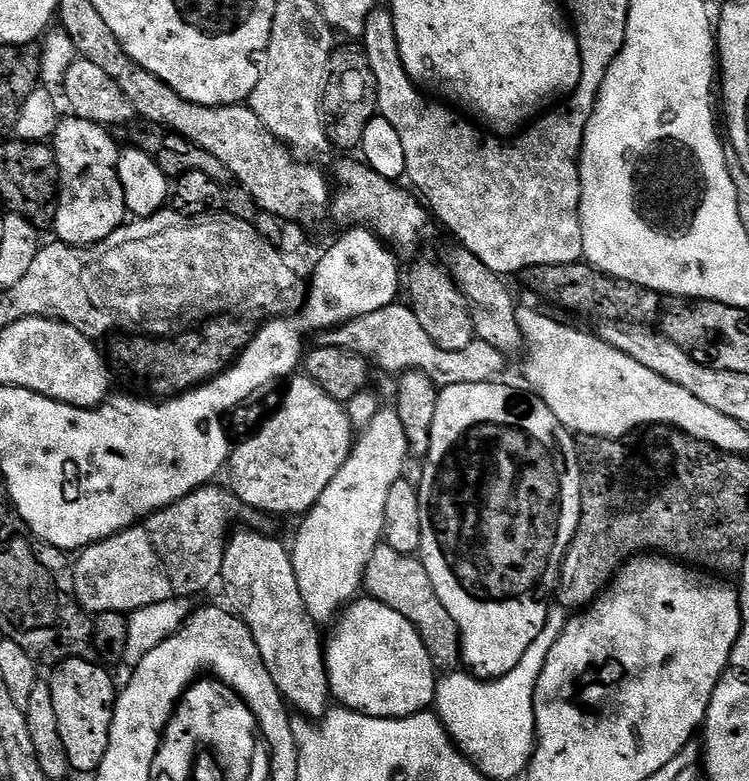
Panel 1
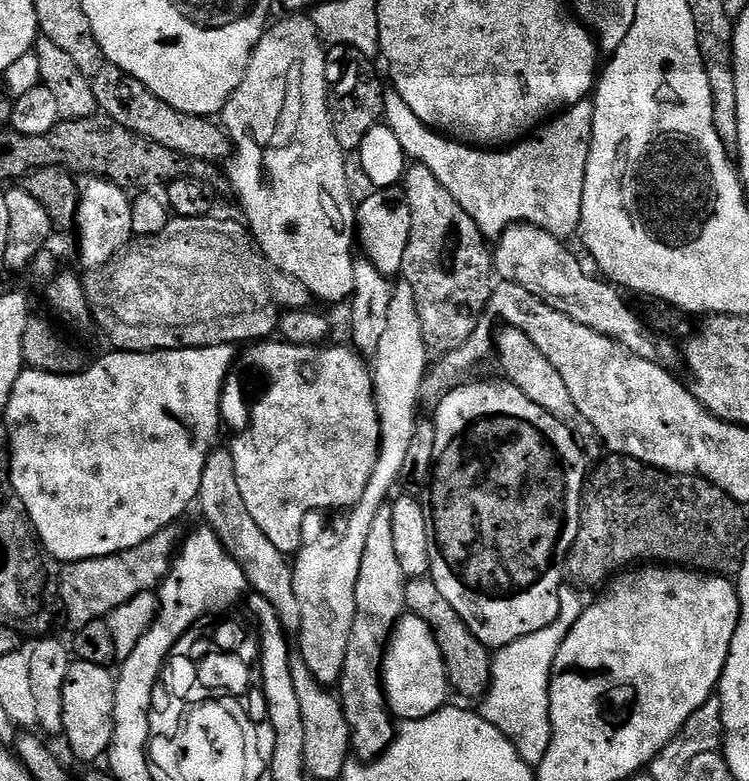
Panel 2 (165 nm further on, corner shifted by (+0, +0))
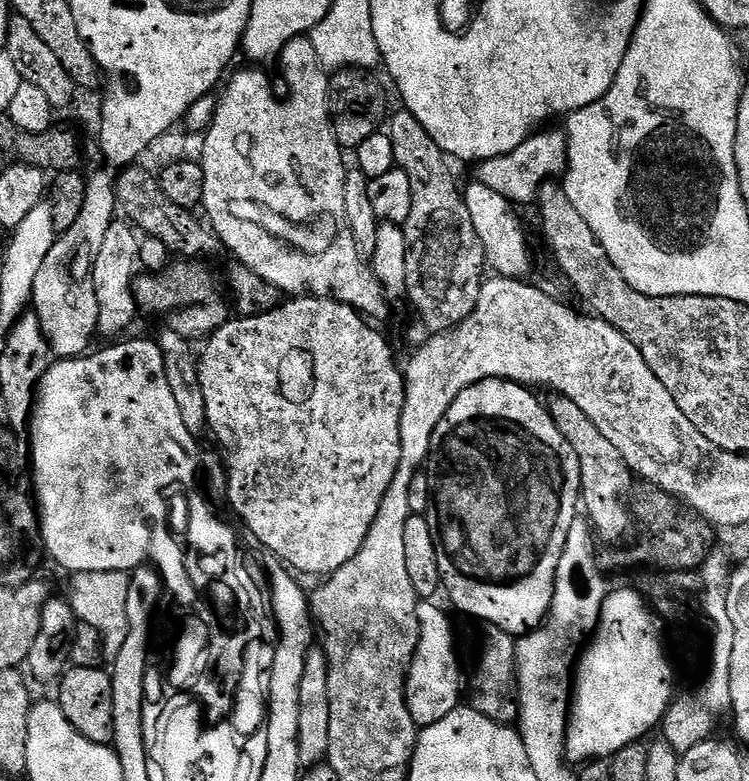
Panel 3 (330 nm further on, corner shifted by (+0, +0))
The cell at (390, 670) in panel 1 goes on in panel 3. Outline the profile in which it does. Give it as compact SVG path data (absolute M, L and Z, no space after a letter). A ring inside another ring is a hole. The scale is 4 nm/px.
M428 602L423 605L418 616L420 641L412 666L408 669L406 699L414 722L420 728L428 728L434 722L442 722L461 703L460 700L460 660L456 657L456 632L452 620L436 605Z

